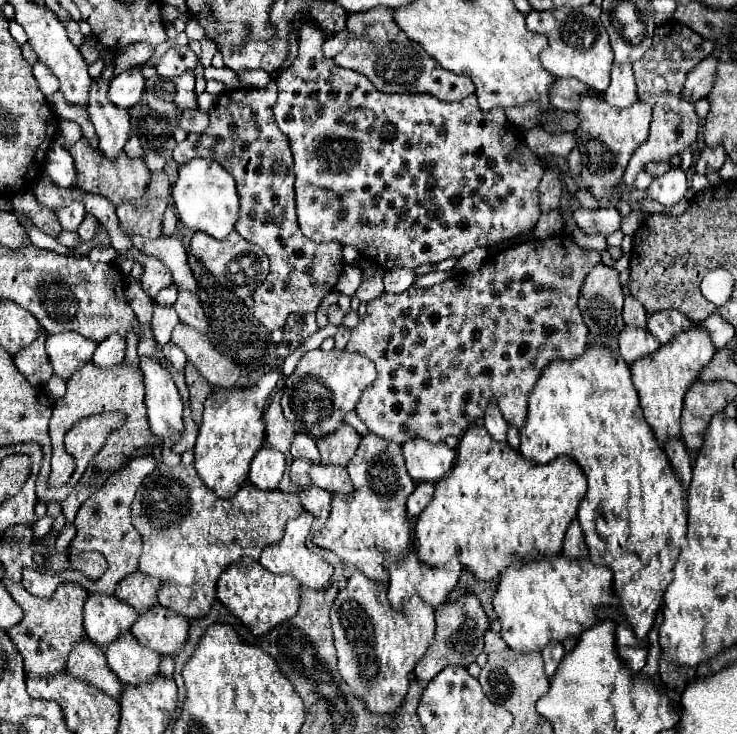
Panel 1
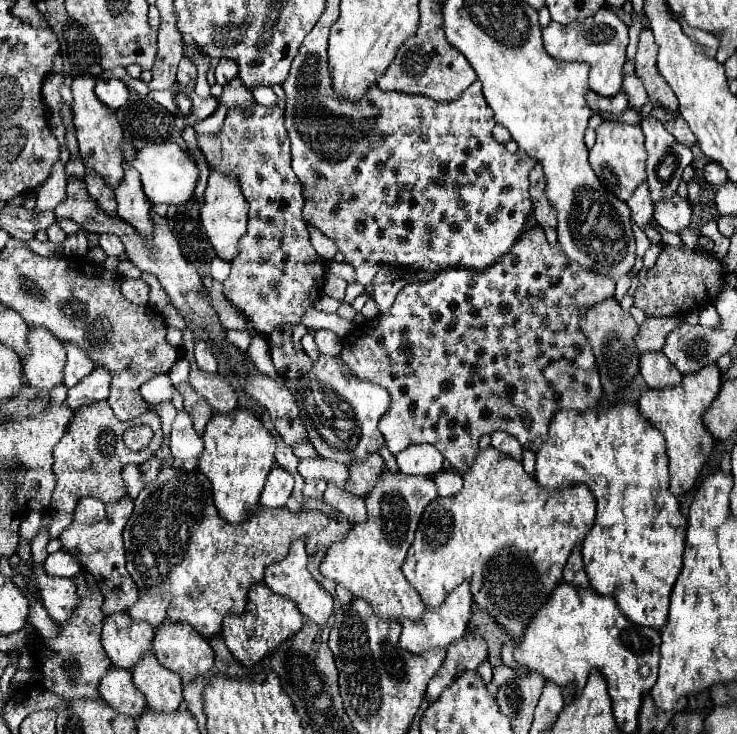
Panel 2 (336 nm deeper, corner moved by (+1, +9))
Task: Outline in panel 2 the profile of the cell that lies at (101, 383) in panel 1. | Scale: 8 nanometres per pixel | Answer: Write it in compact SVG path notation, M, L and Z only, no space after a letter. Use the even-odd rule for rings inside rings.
M99 401L93 405L87 405L83 409L77 411L77 415L73 415L73 421L67 427L67 433L63 435L63 439L55 445L53 457L53 473L57 477L57 485L53 491L53 499L51 499L51 525L49 525L49 537L57 539L65 527L73 521L73 511L79 503L81 497L95 497L101 503L113 503L113 501L121 501L121 497L127 495L127 487L125 481L121 477L121 469L129 463L133 465L141 465L143 461L151 459L155 455L155 451L161 447L161 439L163 439L163 431L161 431L161 419L155 411L149 411L141 417L137 417L133 423L145 423L149 427L153 427L153 439L151 443L141 449L141 451L131 451L125 443L123 443L123 433L129 427L129 423L121 423L107 401Z

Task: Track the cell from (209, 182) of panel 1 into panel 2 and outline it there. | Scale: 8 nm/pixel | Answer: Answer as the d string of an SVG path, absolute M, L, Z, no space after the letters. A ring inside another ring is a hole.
M149 143L143 149L139 149L135 157L127 161L127 165L137 169L143 183L143 191L151 203L181 205L193 197L199 169L189 157L189 153L183 151L177 143Z

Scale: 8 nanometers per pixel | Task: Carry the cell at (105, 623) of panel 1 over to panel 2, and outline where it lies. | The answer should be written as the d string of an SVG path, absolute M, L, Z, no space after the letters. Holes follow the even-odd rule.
M127 613L105 617L103 623L103 649L115 667L131 671L137 661L153 649L155 629L147 623L133 621Z

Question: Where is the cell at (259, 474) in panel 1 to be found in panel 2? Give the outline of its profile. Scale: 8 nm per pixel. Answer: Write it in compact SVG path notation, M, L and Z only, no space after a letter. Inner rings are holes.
M275 465L271 469L265 489L261 493L261 505L271 507L271 509L285 507L287 499L291 497L291 491L293 491L293 475Z

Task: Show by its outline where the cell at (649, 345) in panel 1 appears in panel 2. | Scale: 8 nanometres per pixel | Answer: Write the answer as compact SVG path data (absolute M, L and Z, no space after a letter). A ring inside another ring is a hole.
M645 353L639 361L641 375L645 383L653 389L665 389L681 383L681 373L677 373L675 365L663 353Z

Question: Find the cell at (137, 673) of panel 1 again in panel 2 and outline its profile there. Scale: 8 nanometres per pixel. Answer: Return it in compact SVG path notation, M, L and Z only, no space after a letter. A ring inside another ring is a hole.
M145 653L145 657L133 667L133 683L147 697L147 707L161 713L173 713L183 703L183 687L181 677L169 669L165 669L153 653Z

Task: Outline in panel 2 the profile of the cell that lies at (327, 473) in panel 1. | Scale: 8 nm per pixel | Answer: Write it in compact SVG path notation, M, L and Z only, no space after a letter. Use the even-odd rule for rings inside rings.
M333 483L327 485L325 503L329 503L337 513L341 513L349 523L365 523L367 521L365 501L347 491L337 489Z

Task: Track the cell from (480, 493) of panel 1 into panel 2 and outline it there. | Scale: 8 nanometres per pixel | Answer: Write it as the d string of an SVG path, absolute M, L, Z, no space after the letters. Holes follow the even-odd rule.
M489 447L481 449L473 467L463 473L465 485L453 497L439 497L425 507L419 527L415 531L415 541L403 563L403 573L407 581L417 589L427 609L437 609L445 597L469 579L473 599L479 609L487 611L505 631L519 641L533 619L533 615L547 603L553 589L563 581L561 571L577 543L585 539L595 523L595 497L585 485L575 485L569 489L547 491L525 473L523 465L513 457ZM509 553L509 557L501 557Z

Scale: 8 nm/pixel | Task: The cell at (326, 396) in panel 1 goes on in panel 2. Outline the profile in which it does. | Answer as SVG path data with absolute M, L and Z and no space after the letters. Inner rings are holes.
M319 355L309 375L299 379L295 401L301 409L311 445L325 459L351 465L353 461L365 461L369 453L377 453L385 445L377 423L389 411L389 393L371 381L353 377L339 357Z

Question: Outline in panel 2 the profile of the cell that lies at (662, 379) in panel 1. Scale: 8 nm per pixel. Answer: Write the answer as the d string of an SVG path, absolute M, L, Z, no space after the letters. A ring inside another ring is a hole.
M707 365L695 375L683 377L683 383L677 387L667 387L661 391L647 389L639 399L641 415L665 435L669 473L671 473L671 491L675 497L685 495L697 481L701 467L713 451L715 439L703 425L703 413L711 407L713 399L721 389L721 371L717 365Z

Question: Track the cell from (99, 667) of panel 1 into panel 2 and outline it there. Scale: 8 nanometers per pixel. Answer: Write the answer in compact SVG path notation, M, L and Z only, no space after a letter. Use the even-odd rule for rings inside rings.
M113 667L107 671L107 675L101 679L101 697L115 709L121 711L127 717L141 717L145 711L145 695L133 685L131 673L119 667Z

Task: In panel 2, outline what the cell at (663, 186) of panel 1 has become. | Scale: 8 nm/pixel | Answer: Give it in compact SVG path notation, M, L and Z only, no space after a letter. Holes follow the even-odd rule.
M675 195L671 201L659 201L655 205L653 217L663 229L679 235L691 223L691 205L689 201Z

